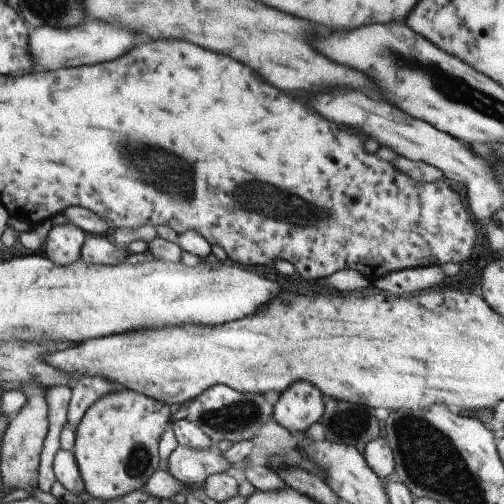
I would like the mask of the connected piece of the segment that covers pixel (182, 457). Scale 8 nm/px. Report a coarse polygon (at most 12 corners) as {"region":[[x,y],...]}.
{"region":[[178,445],[167,471],[183,484],[204,484],[232,468],[213,446]]}

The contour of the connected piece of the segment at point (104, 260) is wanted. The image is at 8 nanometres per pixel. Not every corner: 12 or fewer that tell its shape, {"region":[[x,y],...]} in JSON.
{"region":[[109,235],[88,237],[80,256],[97,265],[133,258]]}

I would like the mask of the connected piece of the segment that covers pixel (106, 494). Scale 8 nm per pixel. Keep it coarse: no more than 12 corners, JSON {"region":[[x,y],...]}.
{"region":[[125,387],[74,428],[84,490],[111,501],[160,468],[173,413]]}

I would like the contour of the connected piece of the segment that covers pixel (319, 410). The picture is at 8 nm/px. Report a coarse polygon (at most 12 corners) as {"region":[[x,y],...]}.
{"region":[[306,382],[279,394],[274,420],[305,432],[324,416],[322,394]]}

